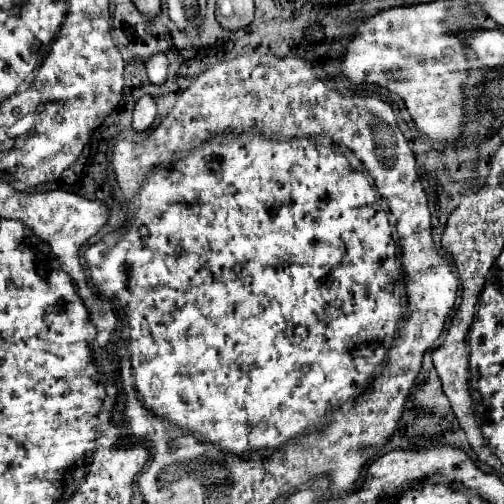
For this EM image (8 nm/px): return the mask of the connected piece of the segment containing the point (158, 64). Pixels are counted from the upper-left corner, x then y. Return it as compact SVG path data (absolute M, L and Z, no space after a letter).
M155 54L151 60L145 62L145 68L147 68L147 78L151 84L163 84L167 80L169 60L165 54Z

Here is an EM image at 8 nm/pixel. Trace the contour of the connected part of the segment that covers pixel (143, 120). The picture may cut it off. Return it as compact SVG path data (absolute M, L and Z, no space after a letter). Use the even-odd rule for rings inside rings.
M143 96L133 110L133 130L135 132L145 132L151 128L155 120L155 100L151 96Z

